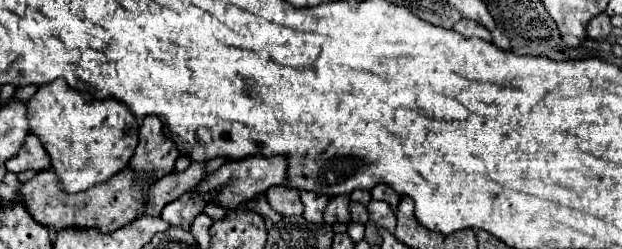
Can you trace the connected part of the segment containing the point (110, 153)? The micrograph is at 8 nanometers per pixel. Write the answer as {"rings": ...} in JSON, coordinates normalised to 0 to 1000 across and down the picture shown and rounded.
{"rings":[[[100,313],[64,345],[42,410],[42,434],[48,530],[61,546],[84,635],[84,683],[103,771],[132,771],[177,723],[206,667],[222,586],[222,482],[196,410],[183,394],[154,402],[138,369],[106,345]]]}

